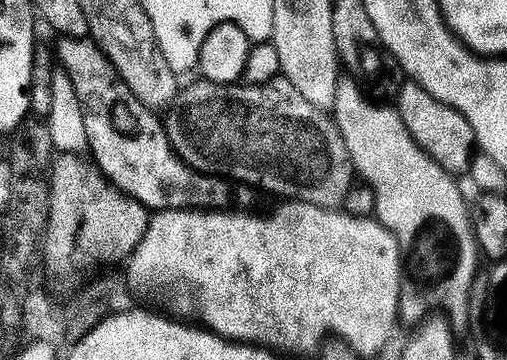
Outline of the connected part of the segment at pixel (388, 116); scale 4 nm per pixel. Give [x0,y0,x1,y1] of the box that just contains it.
[333,78,481,326]

